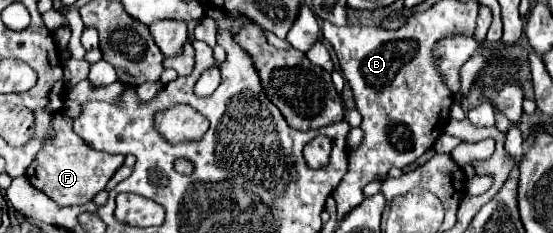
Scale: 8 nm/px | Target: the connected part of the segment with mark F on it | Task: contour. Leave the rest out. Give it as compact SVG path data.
M58 112L52 116L52 128L54 134L46 138L46 142L42 142L40 152L26 170L26 178L60 206L86 204L100 190L106 188L108 180L124 164L124 156L112 156L108 152L94 150L84 138L74 132L72 118L66 112Z

